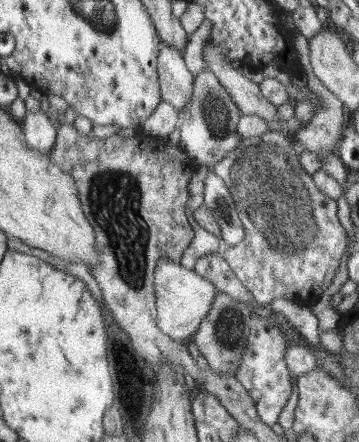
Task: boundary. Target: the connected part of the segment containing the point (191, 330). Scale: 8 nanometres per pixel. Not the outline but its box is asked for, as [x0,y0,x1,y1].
[155,258,217,343]

